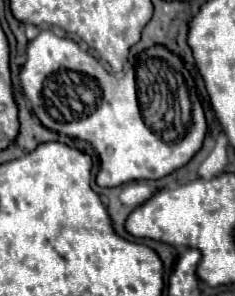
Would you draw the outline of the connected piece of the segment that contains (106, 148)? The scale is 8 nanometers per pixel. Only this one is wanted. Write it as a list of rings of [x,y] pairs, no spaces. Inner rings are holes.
[[[43,29],[27,47],[27,61],[19,73],[21,87],[25,97],[31,101],[33,113],[39,121],[57,133],[67,137],[77,137],[89,141],[101,159],[101,169],[97,175],[97,185],[101,187],[117,187],[129,181],[139,179],[161,179],[175,169],[187,165],[191,157],[201,149],[207,121],[203,105],[195,91],[195,81],[191,73],[185,69],[185,63],[179,55],[167,51],[167,47],[149,47],[139,55],[139,69],[127,75],[109,73],[89,51],[81,49],[73,39],[59,37],[51,29]],[[97,89],[101,95],[97,101],[97,109],[91,113],[91,91]]]

